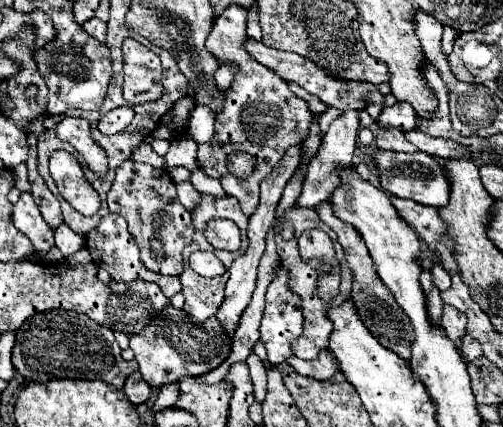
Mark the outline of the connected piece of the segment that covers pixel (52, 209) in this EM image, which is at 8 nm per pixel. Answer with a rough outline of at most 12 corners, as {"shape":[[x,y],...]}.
{"shape":[[37,137],[29,139],[29,183],[45,221],[63,223],[57,197],[37,171]]}

